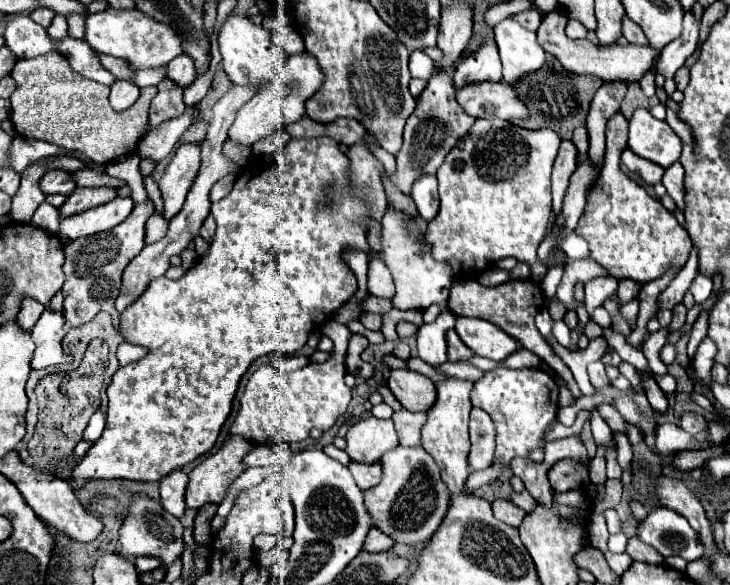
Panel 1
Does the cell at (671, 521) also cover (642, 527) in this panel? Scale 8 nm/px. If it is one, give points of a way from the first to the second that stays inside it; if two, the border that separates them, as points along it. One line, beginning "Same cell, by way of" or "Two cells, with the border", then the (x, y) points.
Same cell, by way of (656, 521)

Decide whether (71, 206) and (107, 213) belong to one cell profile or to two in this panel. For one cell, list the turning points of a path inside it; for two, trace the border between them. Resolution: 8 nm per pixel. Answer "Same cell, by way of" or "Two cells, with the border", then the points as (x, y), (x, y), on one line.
Two cells, with the border (61, 218), (69, 218), (70, 216), (87, 212), (92, 208), (99, 208), (102, 204), (107, 204), (110, 200), (116, 198), (117, 195)

